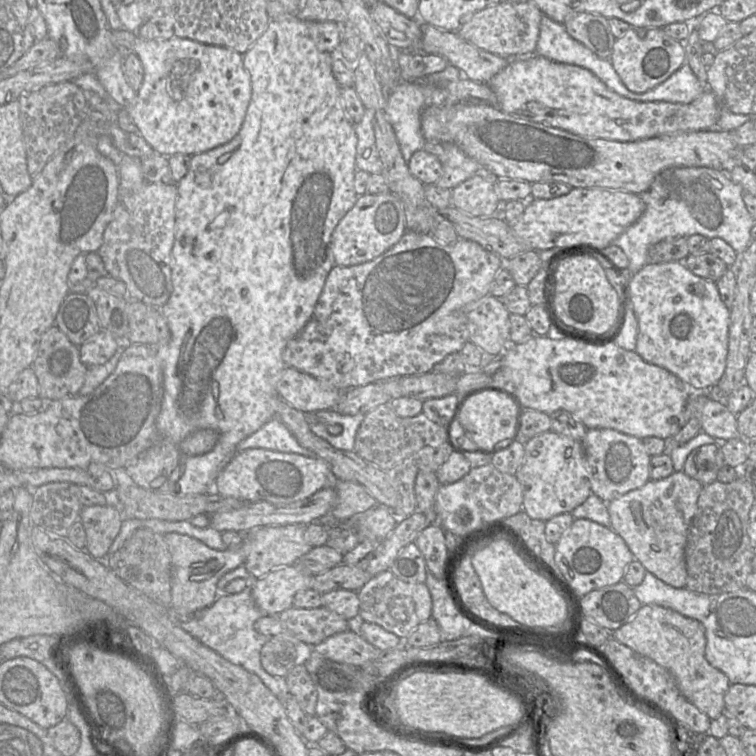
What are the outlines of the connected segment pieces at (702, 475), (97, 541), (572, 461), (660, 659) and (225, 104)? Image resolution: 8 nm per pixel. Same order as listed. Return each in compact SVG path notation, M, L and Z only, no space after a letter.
M706 444L690 452L682 471L702 485L707 485L717 480L717 473L723 465L725 463L720 445Z
M112 504L83 507L80 517L85 533L86 547L94 559L105 557L117 537L122 515Z
M550 430L524 440L524 446L524 461L516 471L515 476L523 487L522 510L530 518L547 521L555 515L571 513L592 493L589 465L580 440Z
M642 605L627 623L612 632L612 638L665 668L674 677L682 695L711 720L715 720L724 714L724 697L730 687L730 682L724 673L711 666L706 660L705 630L699 621L687 618L660 605Z
M112 30L113 44L124 52L133 52L144 69L142 84L134 102L125 108L139 134L162 156L193 156L231 141L239 132L251 100L251 81L243 66L243 55L231 48L204 44L187 38L140 38L136 32Z

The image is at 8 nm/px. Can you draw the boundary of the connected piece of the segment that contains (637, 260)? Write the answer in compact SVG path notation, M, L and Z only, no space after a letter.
M675 167L661 171L648 190L638 195L645 203L642 215L612 244L621 248L629 260L628 269L635 275L648 264L649 248L666 239L688 238L700 234L708 239L721 238L736 253L743 254L751 243L755 220L743 201L743 188L721 170L708 167Z

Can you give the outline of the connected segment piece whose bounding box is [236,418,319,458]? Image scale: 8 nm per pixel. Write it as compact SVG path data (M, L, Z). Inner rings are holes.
M272 418L255 433L240 441L237 444L236 453L253 448L319 458L312 451L302 447L278 418Z

